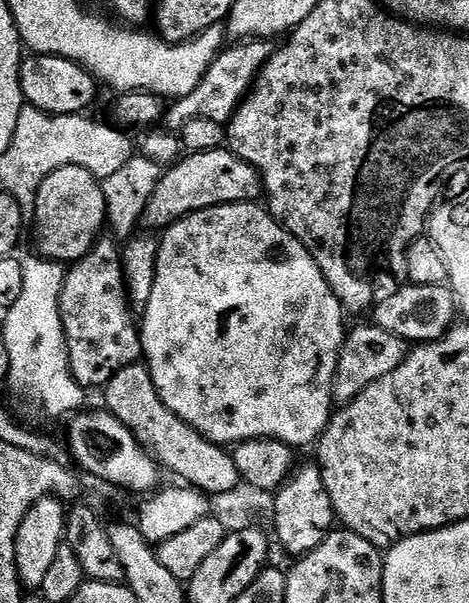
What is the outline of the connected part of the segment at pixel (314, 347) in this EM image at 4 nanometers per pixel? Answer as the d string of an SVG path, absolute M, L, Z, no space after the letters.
M247 201L245 203L229 203L228 205L220 205L219 207L209 207L203 211L197 211L191 215L185 215L178 223L173 223L171 227L165 228L164 234L161 236L158 244L158 256L156 257L156 269L154 270L154 280L152 281L152 293L148 297L148 301L144 304L146 311L142 315L142 323L140 319L140 340L142 342L141 358L144 360L144 366L150 370L150 376L154 382L156 393L160 397L160 401L169 411L172 412L180 420L181 423L186 423L196 433L200 433L202 437L210 443L217 443L219 445L237 445L243 443L245 439L275 439L281 443L287 443L288 446L301 449L305 443L313 444L318 436L326 430L327 425L330 424L330 416L332 408L335 406L334 402L334 377L336 375L336 365L338 364L338 354L342 348L342 341L346 337L348 330L347 324L342 324L342 315L344 316L344 308L341 301L332 293L332 289L328 285L328 281L320 273L320 269L316 265L313 255L310 250L302 244L299 239L289 235L283 229L281 223L277 223L269 213L265 206L259 205L254 201Z

